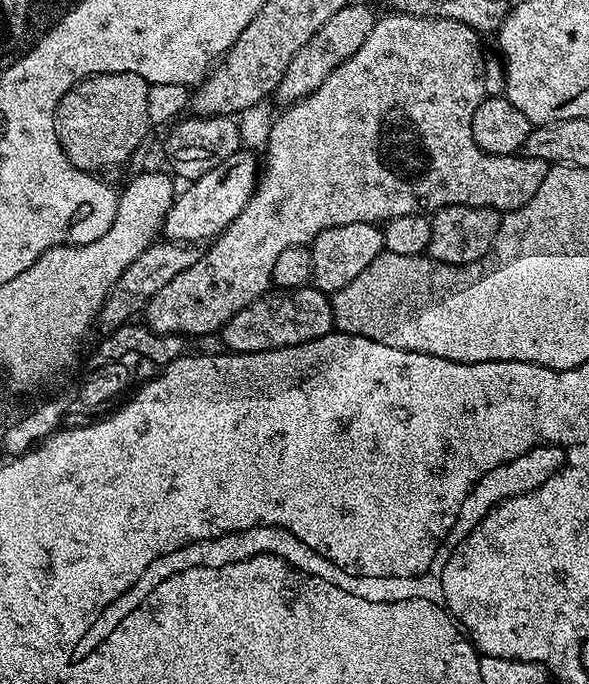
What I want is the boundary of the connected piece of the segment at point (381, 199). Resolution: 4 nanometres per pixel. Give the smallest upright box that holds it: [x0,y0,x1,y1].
[142,12,550,338]

